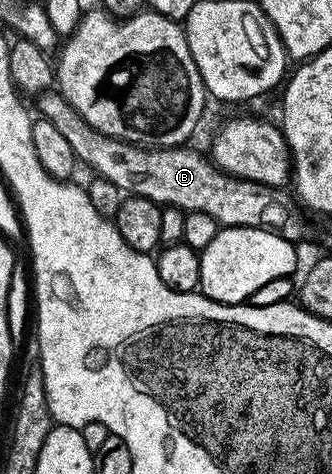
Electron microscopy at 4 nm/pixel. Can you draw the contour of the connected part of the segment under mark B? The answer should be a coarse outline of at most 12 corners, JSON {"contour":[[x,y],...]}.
{"contour":[[49,90],[38,108],[122,194],[298,242],[286,188],[229,176],[190,146],[143,148]]}

